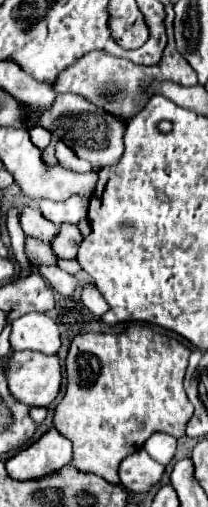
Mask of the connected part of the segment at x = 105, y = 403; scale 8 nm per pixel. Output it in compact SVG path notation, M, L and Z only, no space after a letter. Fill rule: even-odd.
M136 323L120 335L110 333L80 333L74 337L66 357L68 389L54 413L54 427L72 441L72 465L78 471L94 473L108 483L118 483L118 465L132 451L140 449L144 441L158 431L182 437L188 419L192 417L192 403L186 397L182 379L186 373L190 351L176 339L152 331L149 325Z

